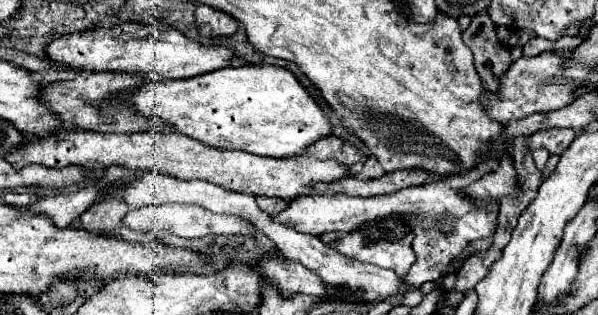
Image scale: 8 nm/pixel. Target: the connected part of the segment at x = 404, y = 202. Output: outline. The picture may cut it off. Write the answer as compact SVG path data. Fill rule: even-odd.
M487 161L467 173L441 177L435 183L409 187L391 195L375 195L375 197L333 195L331 199L327 199L327 195L301 197L291 201L281 213L273 215L271 219L301 233L321 235L325 231L357 231L365 223L371 223L371 221L379 223L395 215L401 221L407 221L407 227L415 233L413 251L417 253L417 261L415 261L415 267L411 267L405 281L413 285L423 285L427 281L437 281L439 277L443 277L447 273L449 263L459 259L473 241L483 237L493 237L495 223L497 223L497 207L495 205L479 207L457 195L459 189L465 189L467 185L471 185L471 181L477 181L479 177L483 177L483 173L489 173L493 169L497 169L497 161Z

